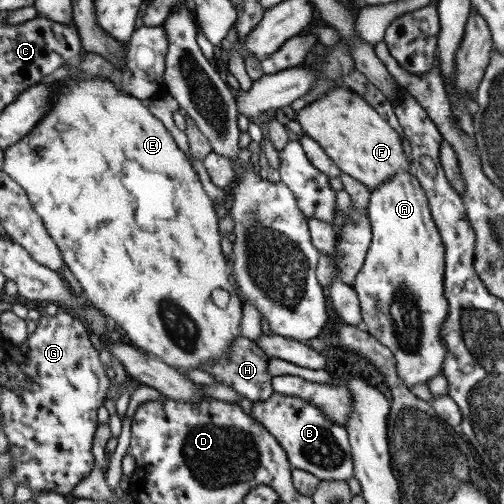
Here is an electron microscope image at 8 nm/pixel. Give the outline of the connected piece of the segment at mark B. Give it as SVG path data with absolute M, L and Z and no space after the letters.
M275 391L269 400L263 402L253 402L252 413L253 419L263 424L274 434L283 448L289 455L290 463L293 468L299 469L313 476L320 481L347 481L352 476L352 458L350 457L350 444L346 429L333 424L331 420L327 420L315 406L309 401L302 398L286 395Z

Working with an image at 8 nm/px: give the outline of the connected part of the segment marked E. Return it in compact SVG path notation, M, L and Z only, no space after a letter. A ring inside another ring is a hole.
M108 78L73 80L58 90L49 112L38 122L38 125L17 144L6 148L3 153L3 171L10 174L27 191L31 204L37 214L41 215L54 242L59 245L70 272L81 285L84 297L113 324L119 325L124 330L126 340L150 356L159 358L179 370L185 370L185 373L193 368L202 370L205 363L217 362L223 356L229 358L233 342L243 337L245 303L241 302L239 296L235 296L231 278L227 274L229 262L225 260L225 254L221 250L221 234L219 234L221 212L217 203L207 196L199 180L199 174L195 172L195 167L187 154L179 148L178 142L173 138L165 123L151 112L147 102L124 91ZM215 290L233 294L225 299L227 308L219 308L213 302Z

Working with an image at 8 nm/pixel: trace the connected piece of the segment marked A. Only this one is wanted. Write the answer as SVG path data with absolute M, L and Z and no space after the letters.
M399 171L370 191L366 215L372 232L371 240L350 287L359 304L362 329L393 354L397 374L408 389L414 384L426 384L433 375L441 373L447 353L440 333L448 314L442 282L445 249L433 222L425 191L416 177L413 171Z

